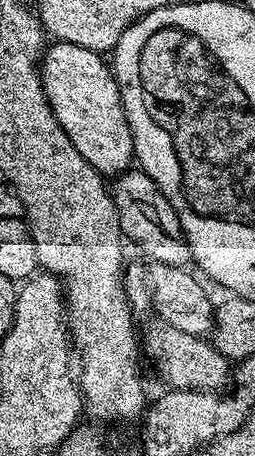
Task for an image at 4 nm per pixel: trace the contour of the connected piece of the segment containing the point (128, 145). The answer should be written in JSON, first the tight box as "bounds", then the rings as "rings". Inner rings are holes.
{"bounds":[39,41,135,177],"rings":[[[55,41],[44,50],[39,76],[45,97],[53,109],[53,117],[57,117],[69,141],[73,141],[77,153],[81,153],[81,157],[85,157],[85,161],[89,161],[100,175],[118,177],[132,166],[135,146],[125,117],[119,83],[108,60],[106,63],[103,59],[106,58],[100,52]]]}

